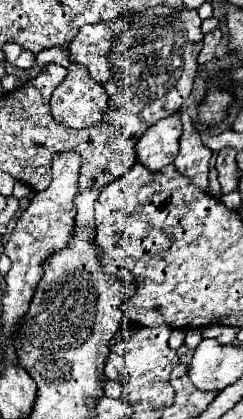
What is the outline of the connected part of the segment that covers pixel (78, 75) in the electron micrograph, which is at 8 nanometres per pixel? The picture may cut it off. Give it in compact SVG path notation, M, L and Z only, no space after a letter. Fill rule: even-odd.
M75 62L67 69L63 82L51 94L53 118L69 128L91 128L97 126L107 112L107 92L87 74L87 68ZM67 84L67 86L65 86Z

